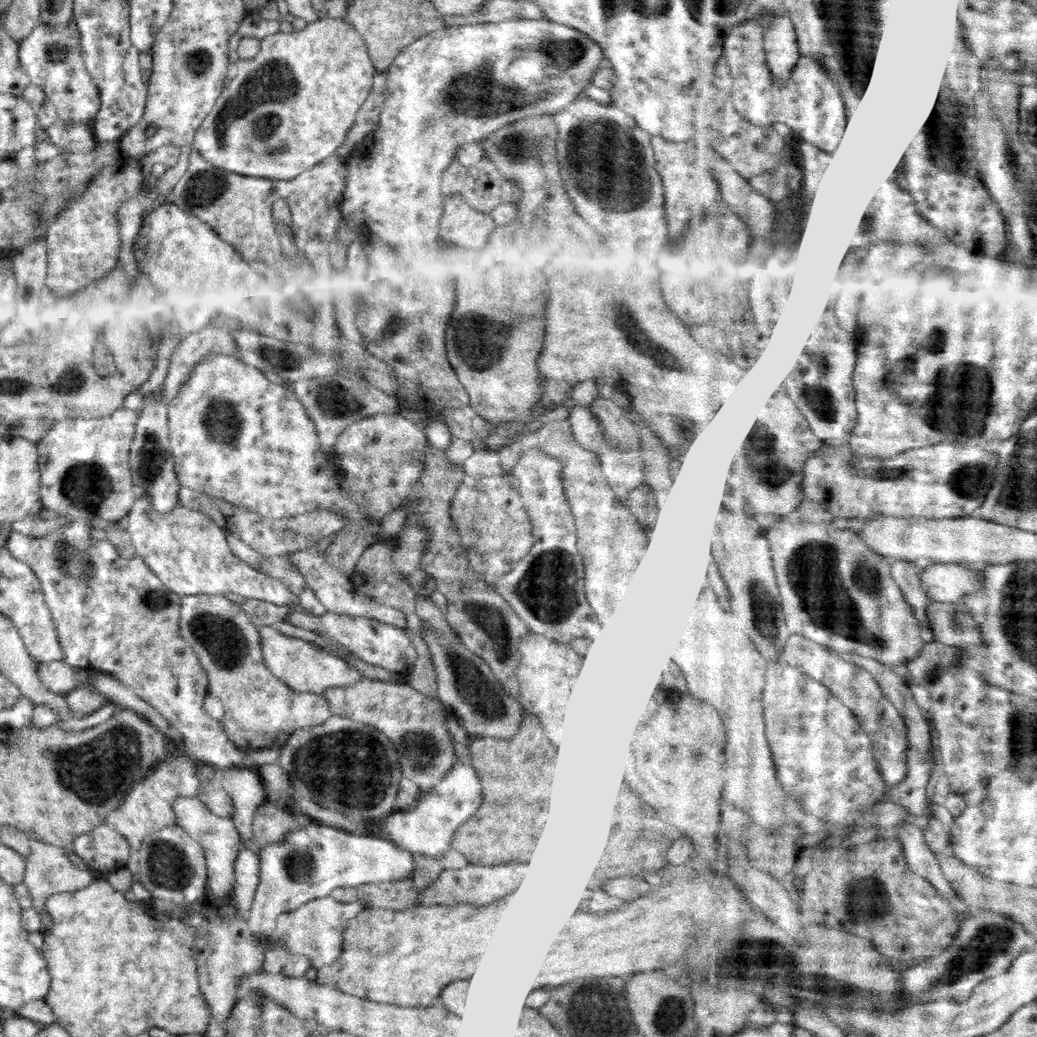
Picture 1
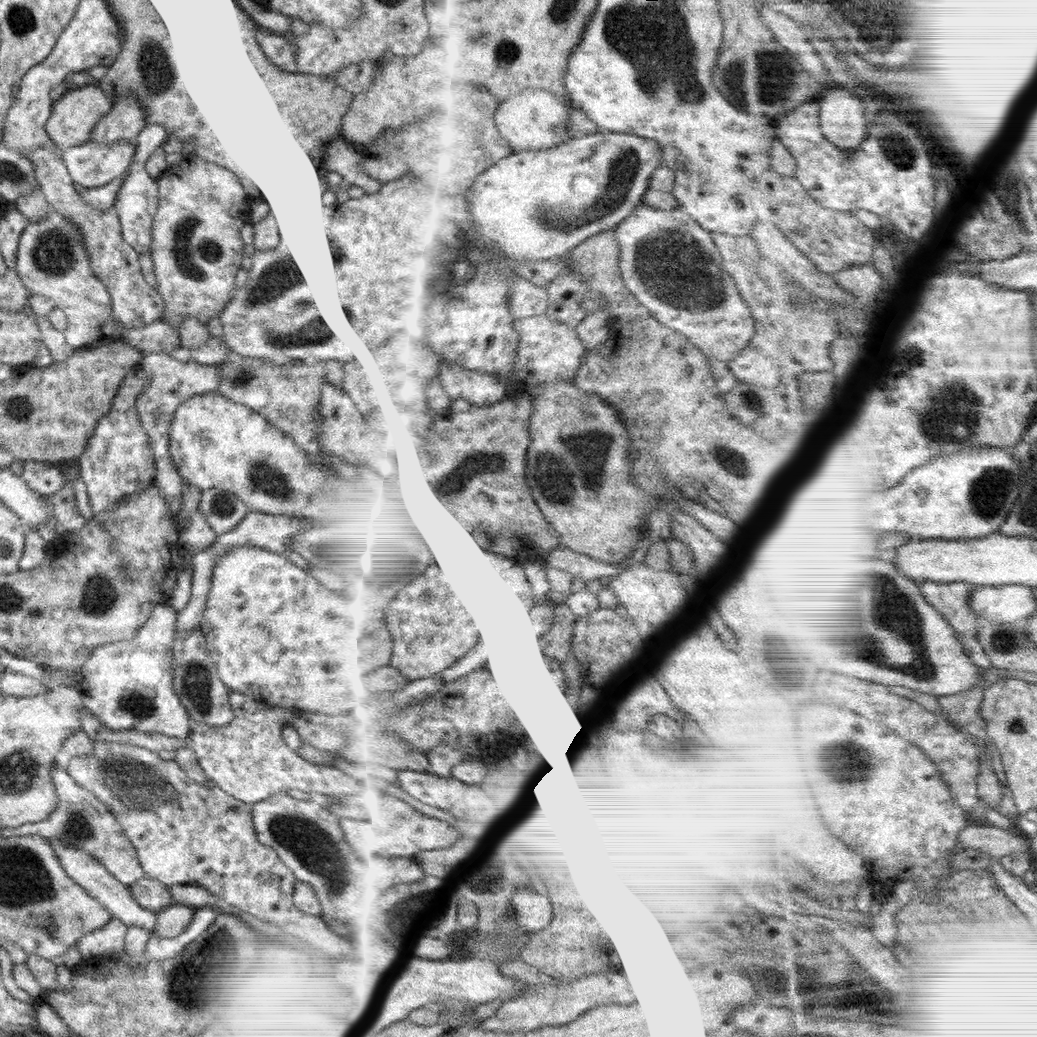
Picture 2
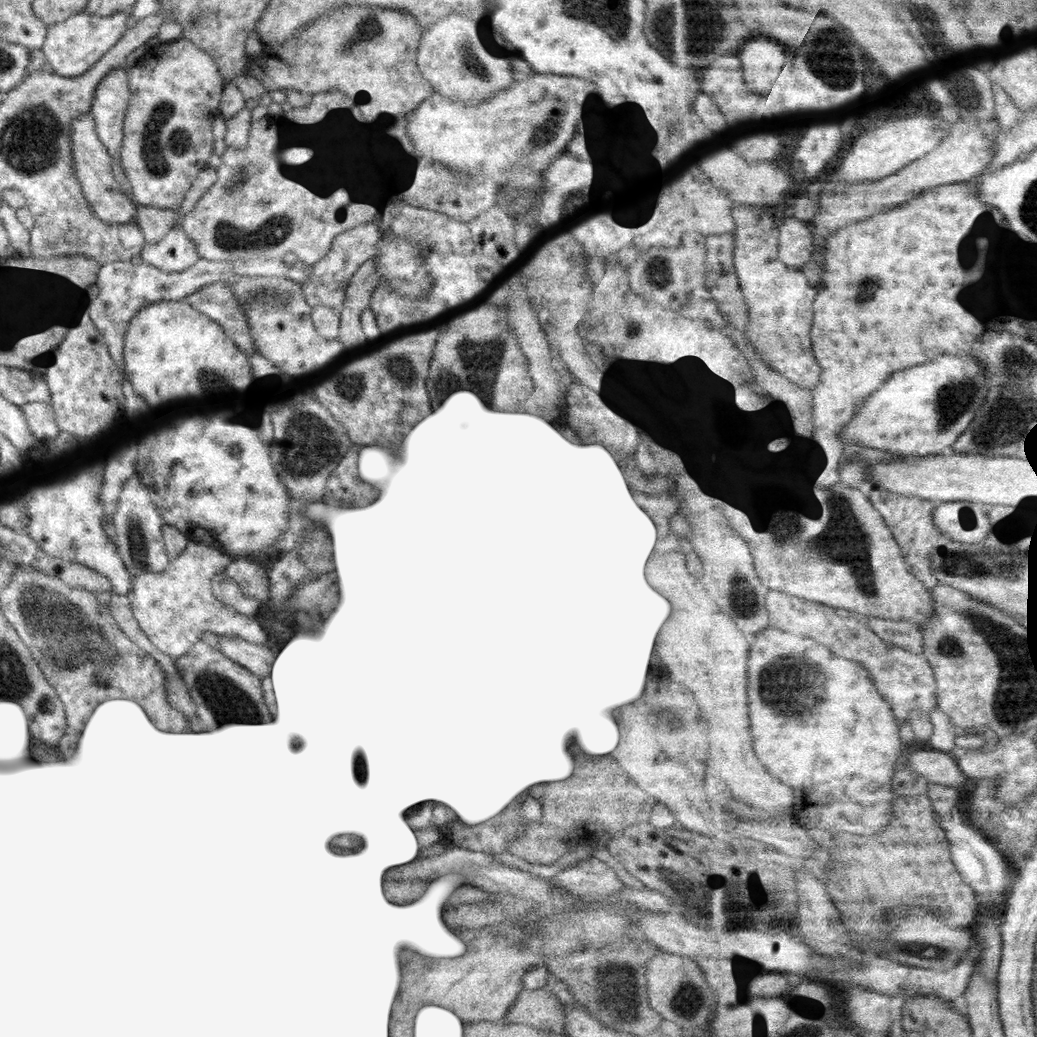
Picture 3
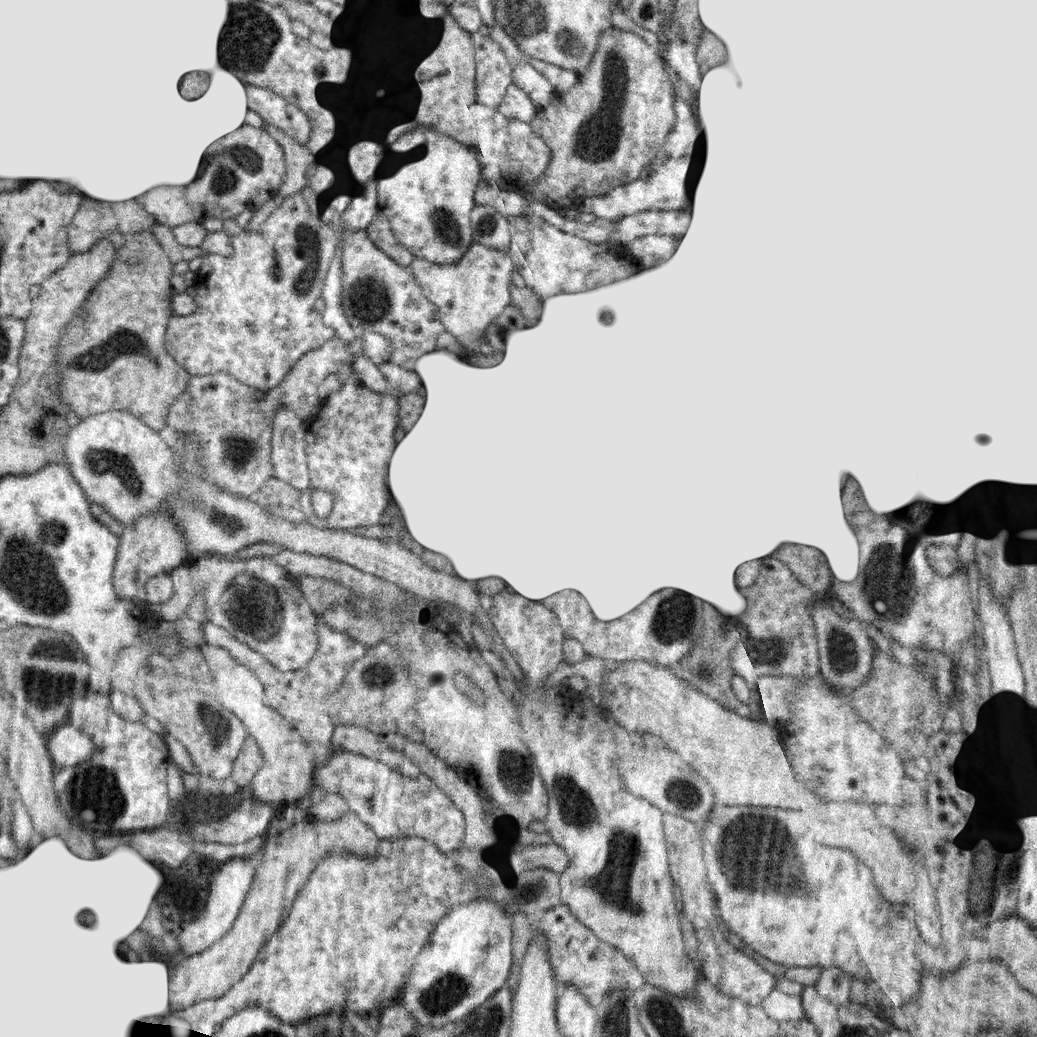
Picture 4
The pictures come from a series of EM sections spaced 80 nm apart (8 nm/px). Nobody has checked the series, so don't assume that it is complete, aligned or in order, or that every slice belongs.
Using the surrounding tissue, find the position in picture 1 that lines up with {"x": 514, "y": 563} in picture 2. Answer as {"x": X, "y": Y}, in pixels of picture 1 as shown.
{"x": 419, "y": 425}

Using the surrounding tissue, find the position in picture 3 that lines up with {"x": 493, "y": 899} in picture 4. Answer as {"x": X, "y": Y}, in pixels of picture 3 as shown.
{"x": 869, "y": 423}

